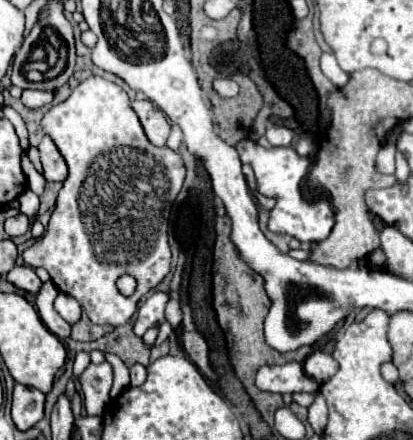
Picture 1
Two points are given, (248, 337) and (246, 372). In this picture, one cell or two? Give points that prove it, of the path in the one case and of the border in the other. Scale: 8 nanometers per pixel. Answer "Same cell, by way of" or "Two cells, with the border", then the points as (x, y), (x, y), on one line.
Same cell, by way of (245, 355)

